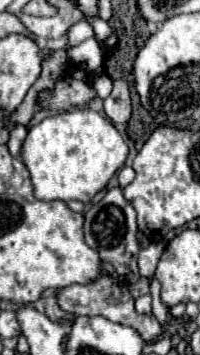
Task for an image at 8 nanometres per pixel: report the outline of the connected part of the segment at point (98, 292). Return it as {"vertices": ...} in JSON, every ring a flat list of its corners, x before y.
{"vertices":[[100,275,98,279,94,279,94,283,84,283,84,285,70,285,70,287,64,287,64,289,58,289,56,293,56,299,58,299,58,305,62,311,70,313,70,315,102,315,110,321,116,321,116,323,126,323,130,327,134,327,136,331,140,331,140,335,144,339,152,339,154,332,163,332,162,325,158,323,158,319,150,313,150,315,140,315,136,313,134,309,134,299,128,291,126,285,122,285,116,277,112,275]]}

